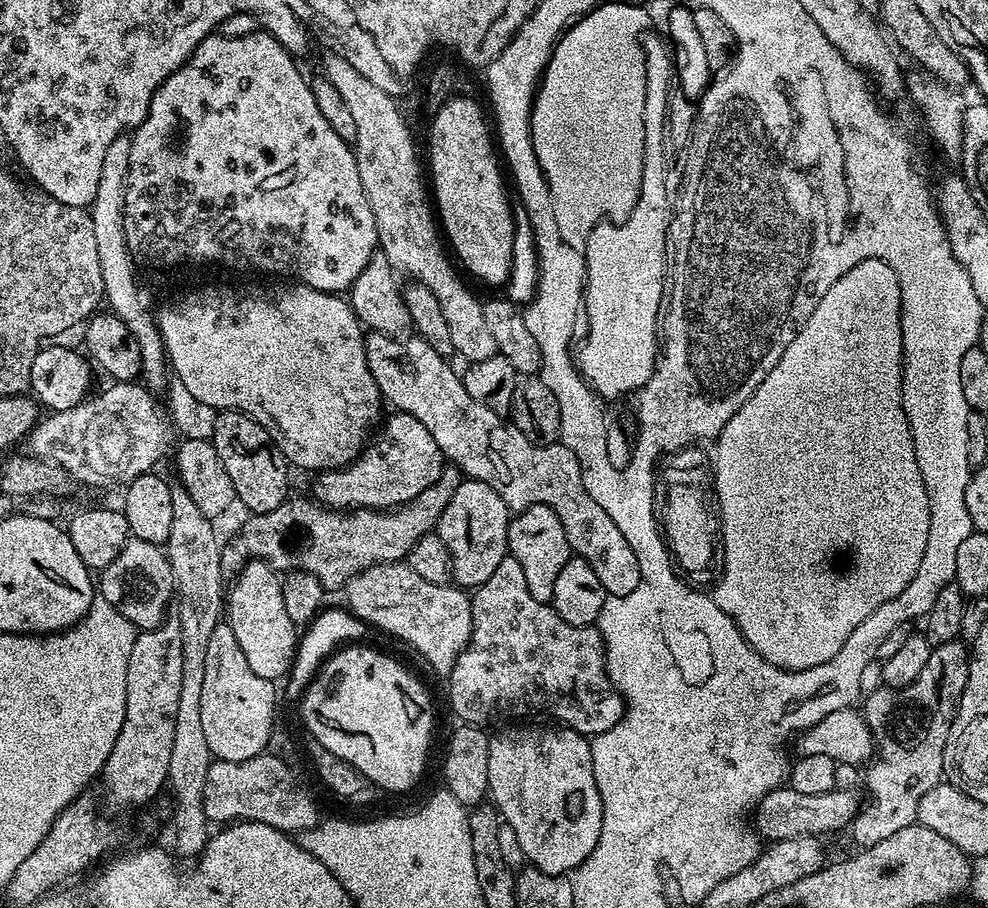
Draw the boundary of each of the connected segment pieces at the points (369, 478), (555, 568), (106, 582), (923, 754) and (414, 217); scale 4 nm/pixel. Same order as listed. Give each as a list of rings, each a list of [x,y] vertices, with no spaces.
[[[393,411],[391,415],[389,420],[387,417],[383,421],[374,439],[351,464],[347,464],[345,468],[319,473],[315,477],[314,496],[319,503],[337,510],[344,510],[349,506],[391,510],[410,502],[415,496],[422,494],[426,486],[436,481],[438,466],[443,465],[445,459],[438,450],[438,442],[430,438],[430,430],[426,430],[426,426],[418,422],[418,418],[405,412]]]
[[[535,504],[525,512],[517,512],[508,521],[508,550],[522,566],[522,574],[526,574],[526,586],[530,586],[530,594],[538,598],[540,604],[551,604],[554,594],[554,581],[562,566],[573,555],[566,538],[566,530],[562,530],[562,522],[558,522],[558,514],[550,510],[550,506]]]
[[[129,538],[122,546],[118,558],[114,558],[114,562],[110,562],[110,566],[99,573],[98,592],[103,600],[110,602],[110,606],[114,606],[114,610],[125,616],[136,629],[157,628],[169,615],[174,600],[167,551],[159,544]]]
[[[957,638],[933,647],[930,658],[922,674],[905,688],[879,686],[862,700],[862,715],[868,729],[872,731],[874,748],[877,755],[871,761],[872,772],[876,776],[920,776],[921,793],[929,792],[942,780],[942,760],[939,755],[946,750],[946,738],[950,734],[956,708],[966,690],[970,648],[964,640]]]
[[[333,54],[325,60],[322,74],[337,87],[338,94],[345,99],[346,106],[353,115],[354,126],[357,127],[353,143],[358,174],[370,202],[370,210],[374,210],[379,251],[386,254],[397,273],[405,272],[412,276],[408,278],[428,287],[431,294],[438,298],[457,357],[461,356],[464,362],[477,364],[497,355],[494,337],[486,326],[483,303],[479,299],[476,301],[475,294],[460,281],[461,273],[442,243],[438,220],[434,215],[434,204],[430,199],[425,177],[424,180],[422,178],[410,130],[396,106],[395,97],[364,78],[339,54]]]

